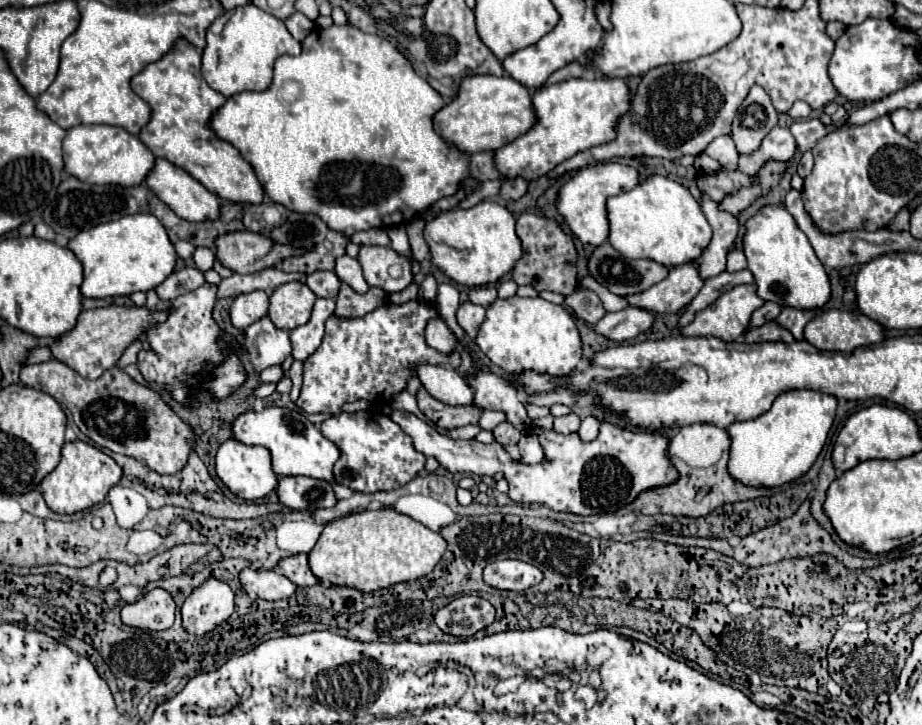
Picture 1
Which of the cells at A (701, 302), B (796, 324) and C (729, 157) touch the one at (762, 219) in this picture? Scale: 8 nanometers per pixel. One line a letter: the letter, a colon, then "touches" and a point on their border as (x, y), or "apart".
A: touches (752, 274)
B: touches (798, 309)
C: apart

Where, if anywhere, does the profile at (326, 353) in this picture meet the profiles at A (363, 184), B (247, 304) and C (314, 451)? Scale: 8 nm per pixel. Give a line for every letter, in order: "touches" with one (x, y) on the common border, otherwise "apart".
A: apart
B: apart
C: touches (300, 410)

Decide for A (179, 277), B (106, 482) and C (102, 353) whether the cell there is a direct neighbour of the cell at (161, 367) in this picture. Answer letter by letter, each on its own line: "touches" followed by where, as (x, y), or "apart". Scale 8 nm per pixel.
A: touches (176, 297)
B: apart
C: touches (158, 309)

